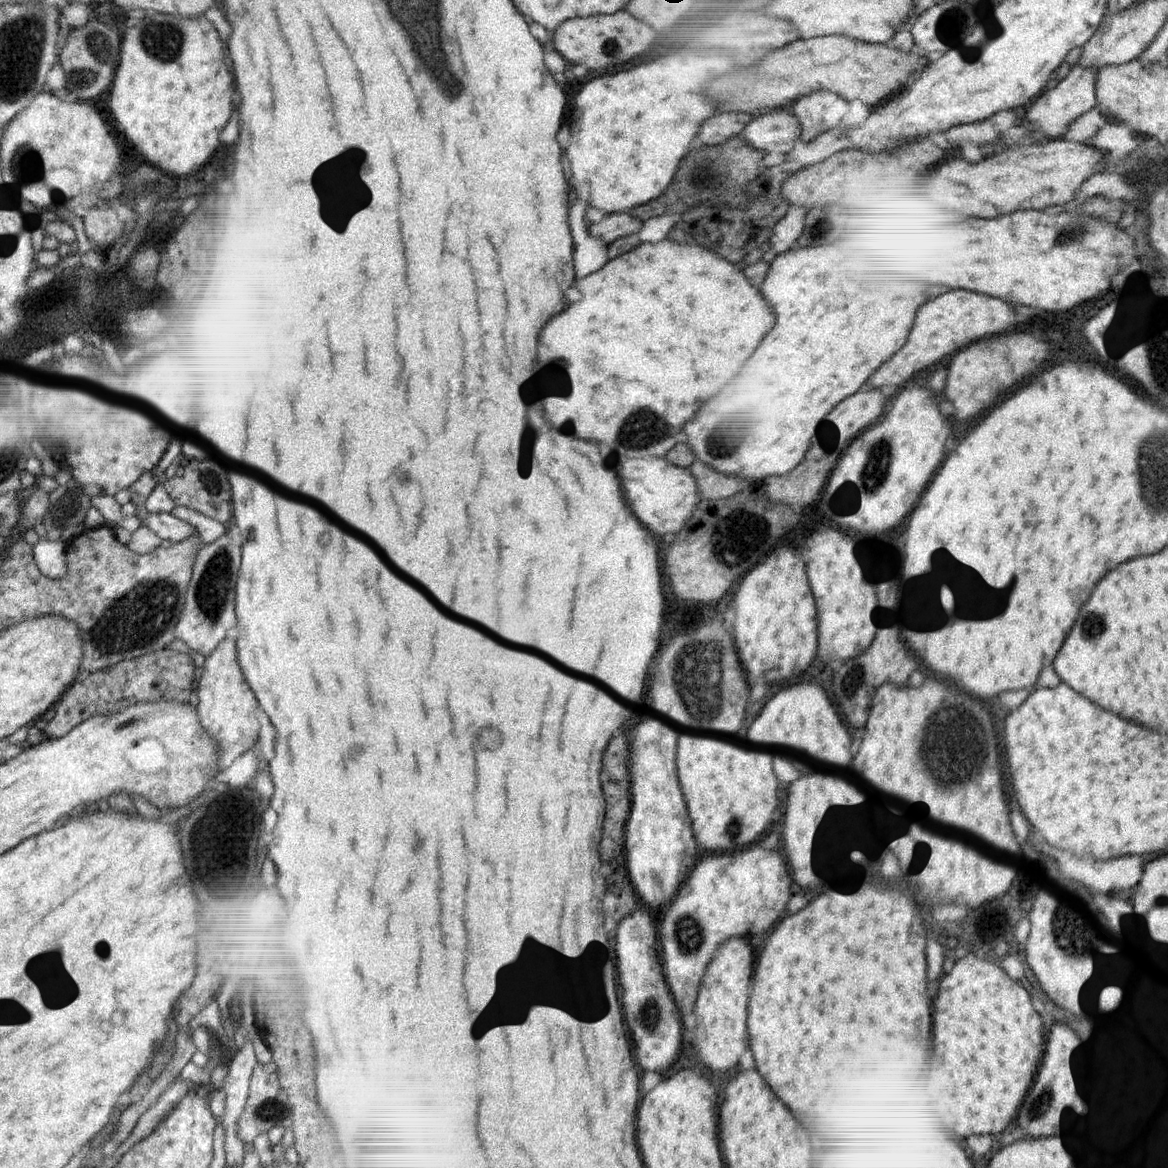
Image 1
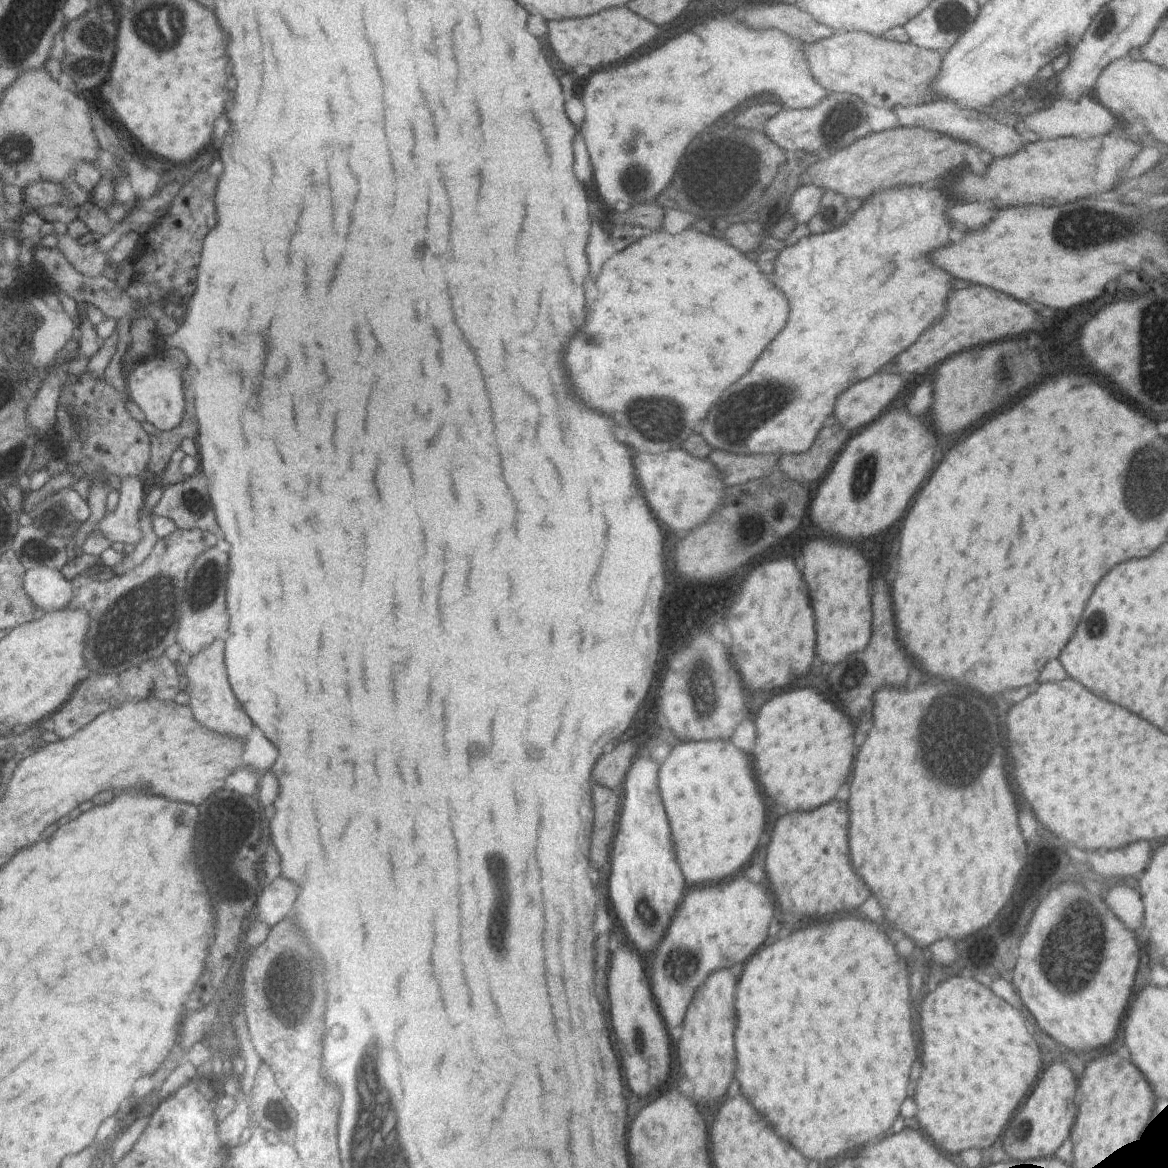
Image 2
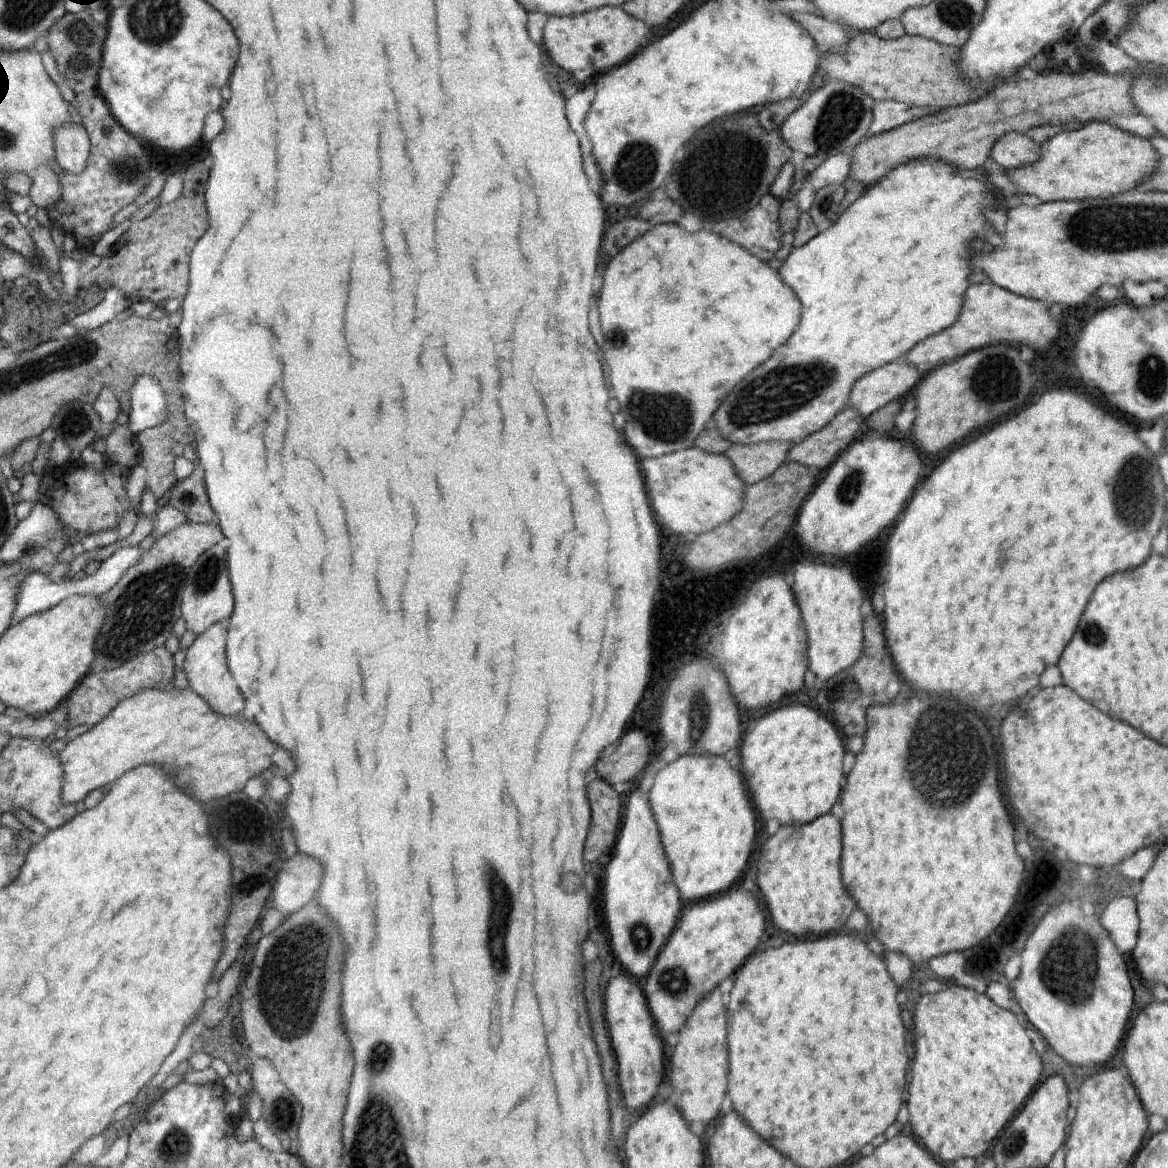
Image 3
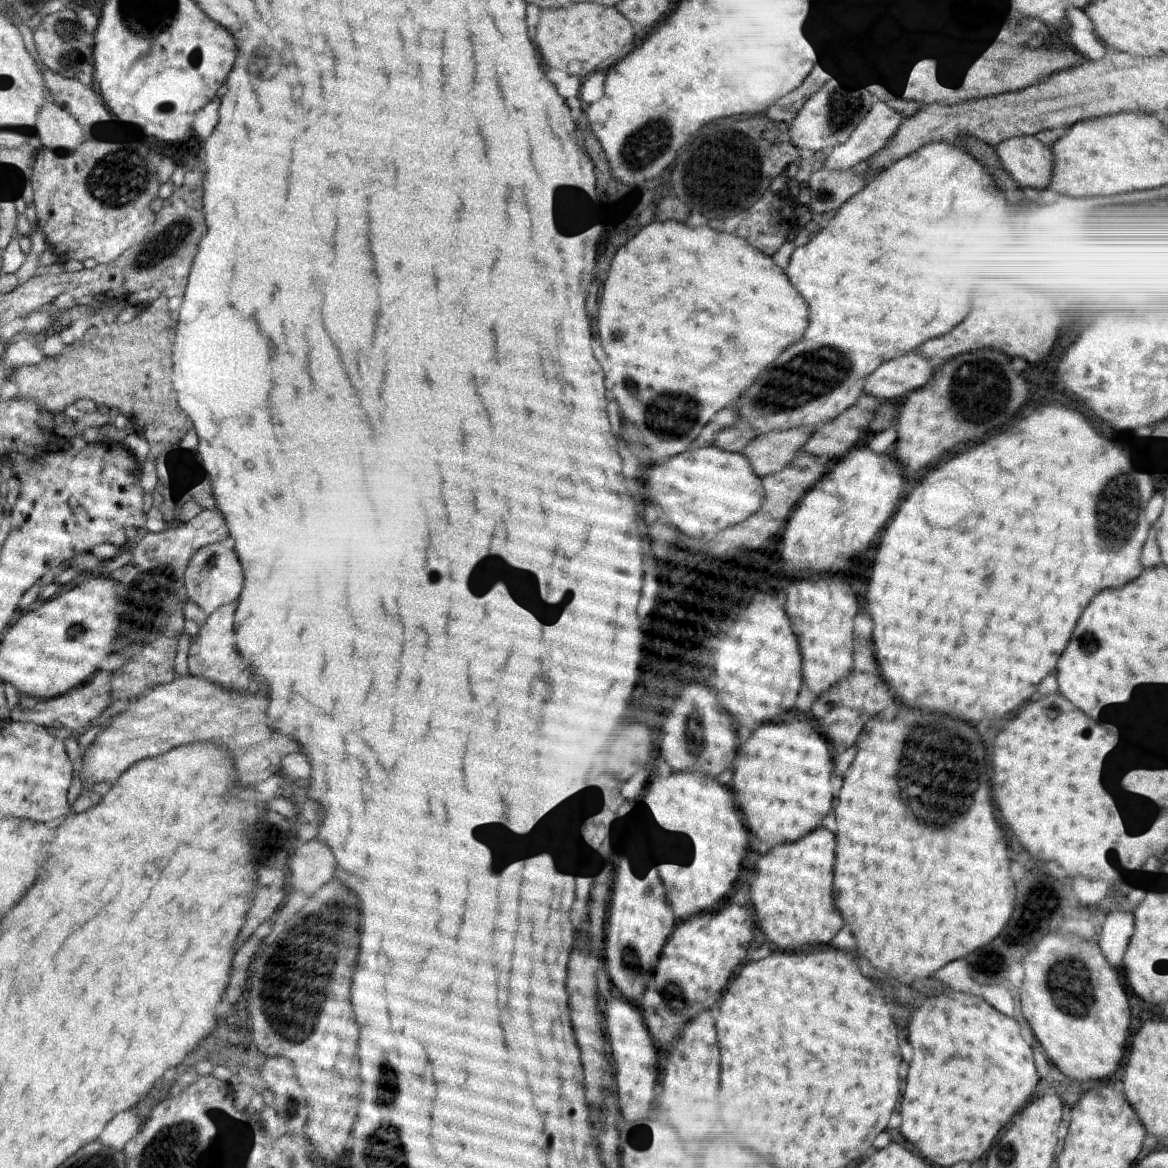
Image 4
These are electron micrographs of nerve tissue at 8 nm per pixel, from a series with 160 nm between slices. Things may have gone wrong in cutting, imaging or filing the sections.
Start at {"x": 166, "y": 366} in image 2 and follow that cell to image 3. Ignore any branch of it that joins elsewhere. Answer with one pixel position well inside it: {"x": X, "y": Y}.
{"x": 149, "y": 408}

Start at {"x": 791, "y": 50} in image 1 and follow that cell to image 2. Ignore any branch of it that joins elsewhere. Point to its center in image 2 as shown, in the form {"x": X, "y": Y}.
{"x": 885, "y": 74}

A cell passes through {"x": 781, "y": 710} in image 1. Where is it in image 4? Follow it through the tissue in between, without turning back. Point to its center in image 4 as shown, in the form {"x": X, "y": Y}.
{"x": 782, "y": 778}

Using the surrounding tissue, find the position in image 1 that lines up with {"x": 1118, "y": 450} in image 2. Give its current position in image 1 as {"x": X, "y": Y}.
{"x": 1116, "y": 455}

